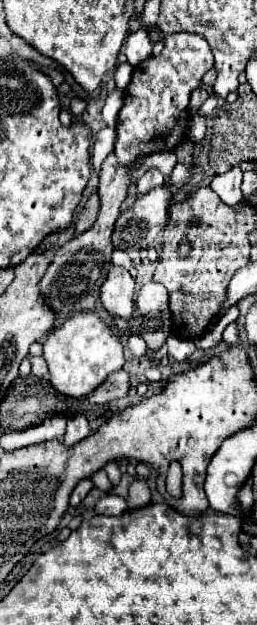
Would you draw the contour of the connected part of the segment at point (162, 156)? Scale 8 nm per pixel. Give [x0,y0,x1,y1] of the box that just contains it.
[131,151,177,182]

